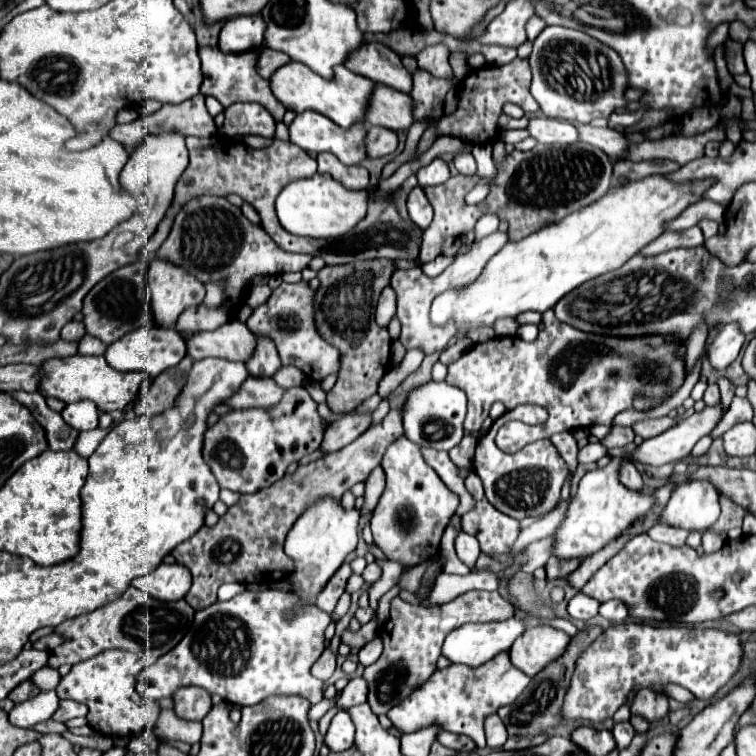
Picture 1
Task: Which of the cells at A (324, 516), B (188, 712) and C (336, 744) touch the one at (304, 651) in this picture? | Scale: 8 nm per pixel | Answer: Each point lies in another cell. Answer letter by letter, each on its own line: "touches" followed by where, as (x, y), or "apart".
A: touches (301, 598)
B: touches (192, 686)
C: apart

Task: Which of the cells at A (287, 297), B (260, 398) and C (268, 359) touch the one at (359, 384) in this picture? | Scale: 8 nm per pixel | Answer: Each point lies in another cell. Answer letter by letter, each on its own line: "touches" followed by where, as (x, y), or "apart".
A: touches (321, 335)
B: apart
C: apart

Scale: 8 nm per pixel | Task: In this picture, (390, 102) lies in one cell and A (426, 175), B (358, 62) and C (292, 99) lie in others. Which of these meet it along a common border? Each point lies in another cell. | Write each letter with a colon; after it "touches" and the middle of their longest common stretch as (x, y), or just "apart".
A: apart
B: touches (393, 88)
C: touches (369, 102)

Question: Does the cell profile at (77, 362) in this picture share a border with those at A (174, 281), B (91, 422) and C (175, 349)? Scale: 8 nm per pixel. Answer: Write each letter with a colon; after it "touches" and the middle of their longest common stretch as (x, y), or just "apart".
A: apart
B: touches (88, 401)
C: touches (124, 371)

